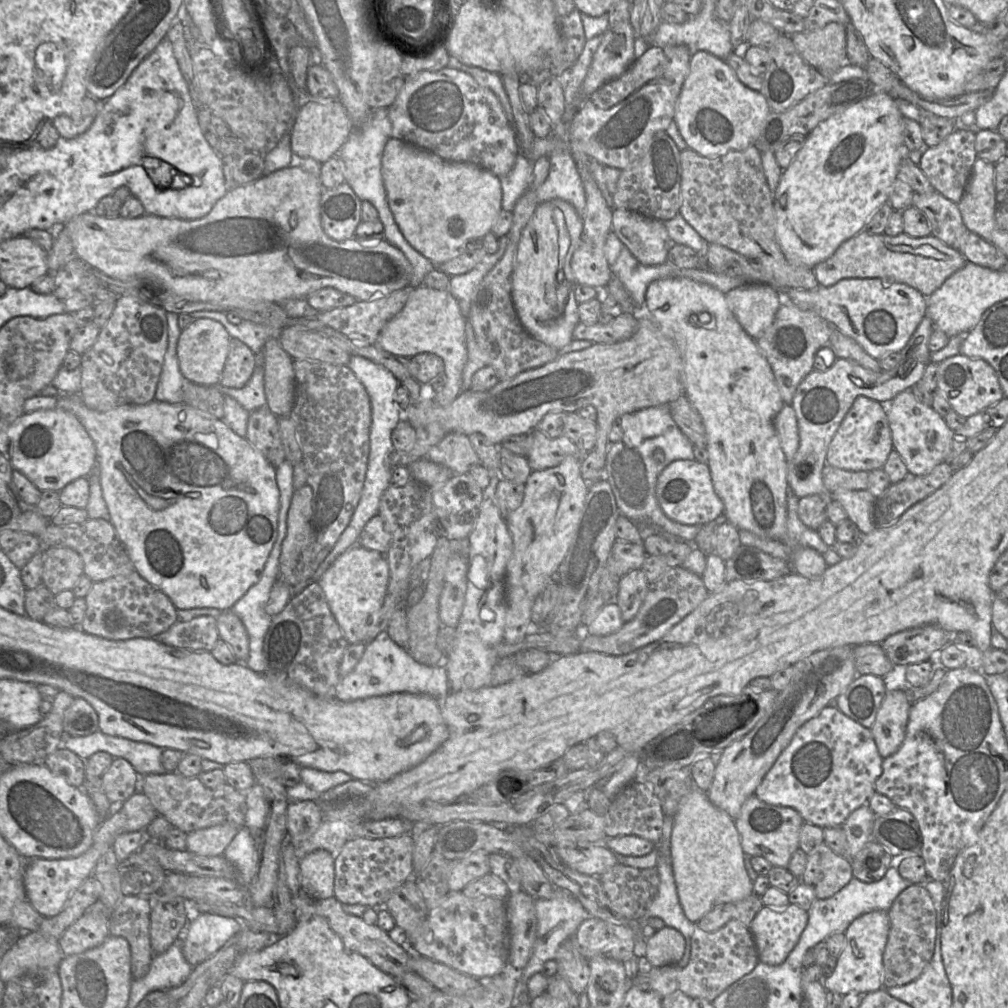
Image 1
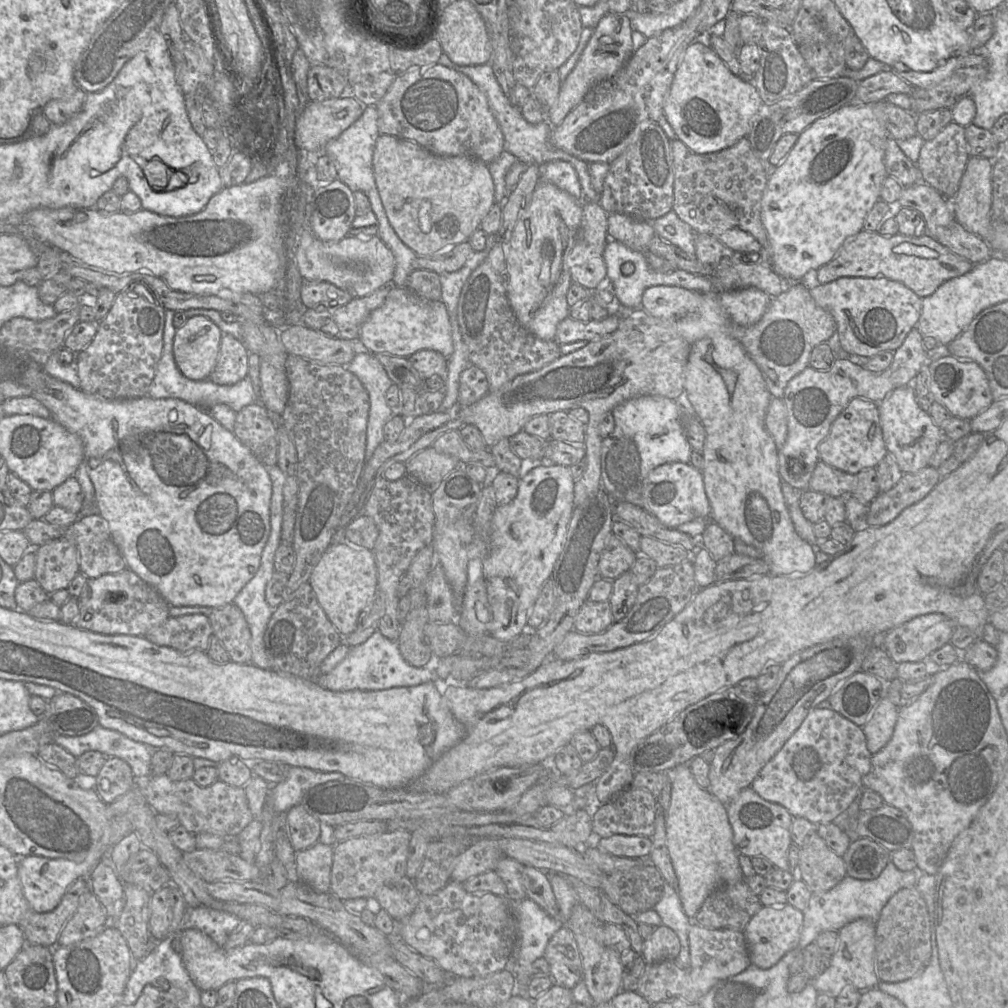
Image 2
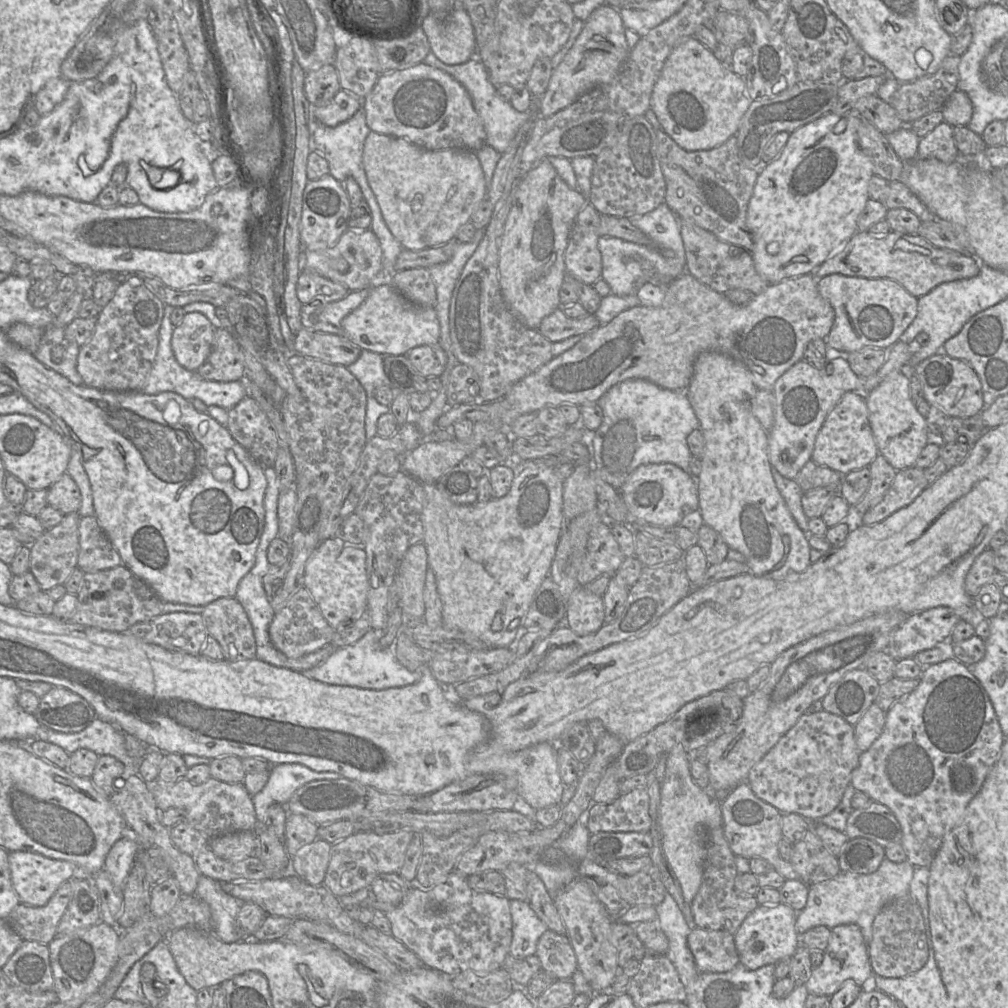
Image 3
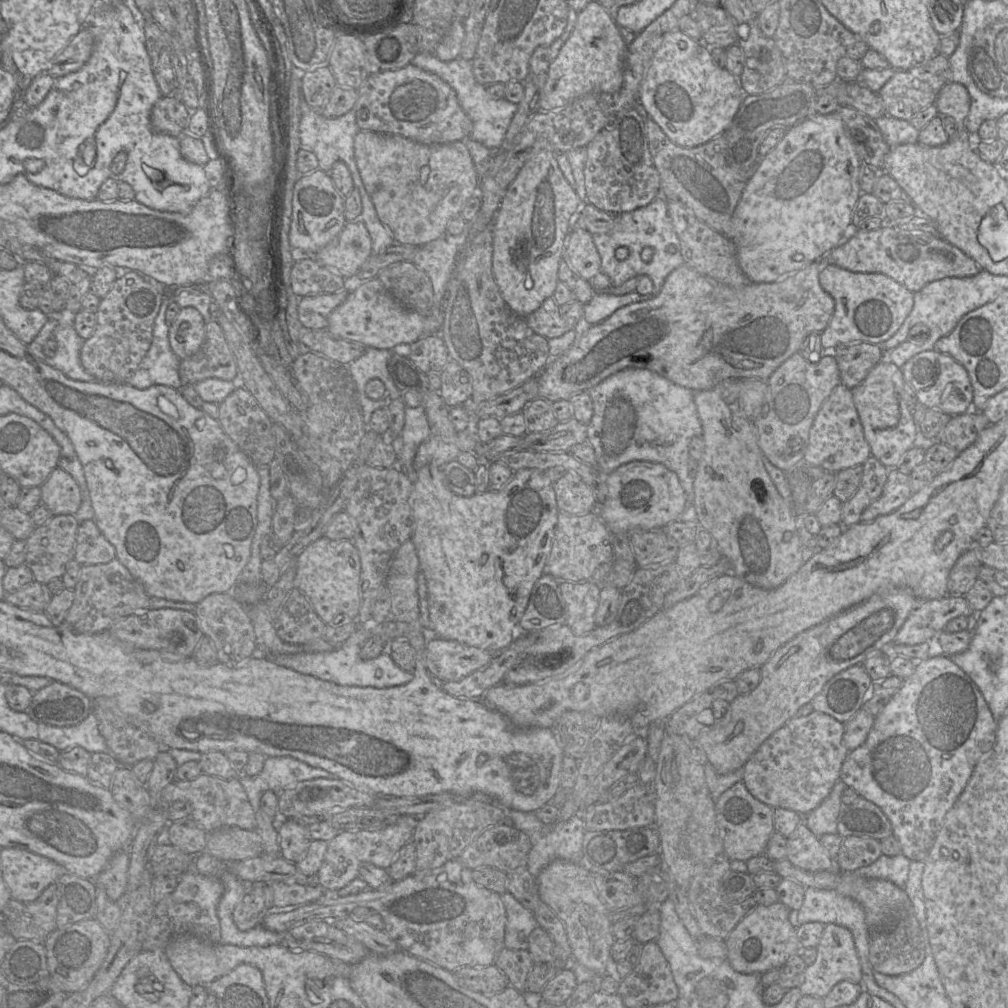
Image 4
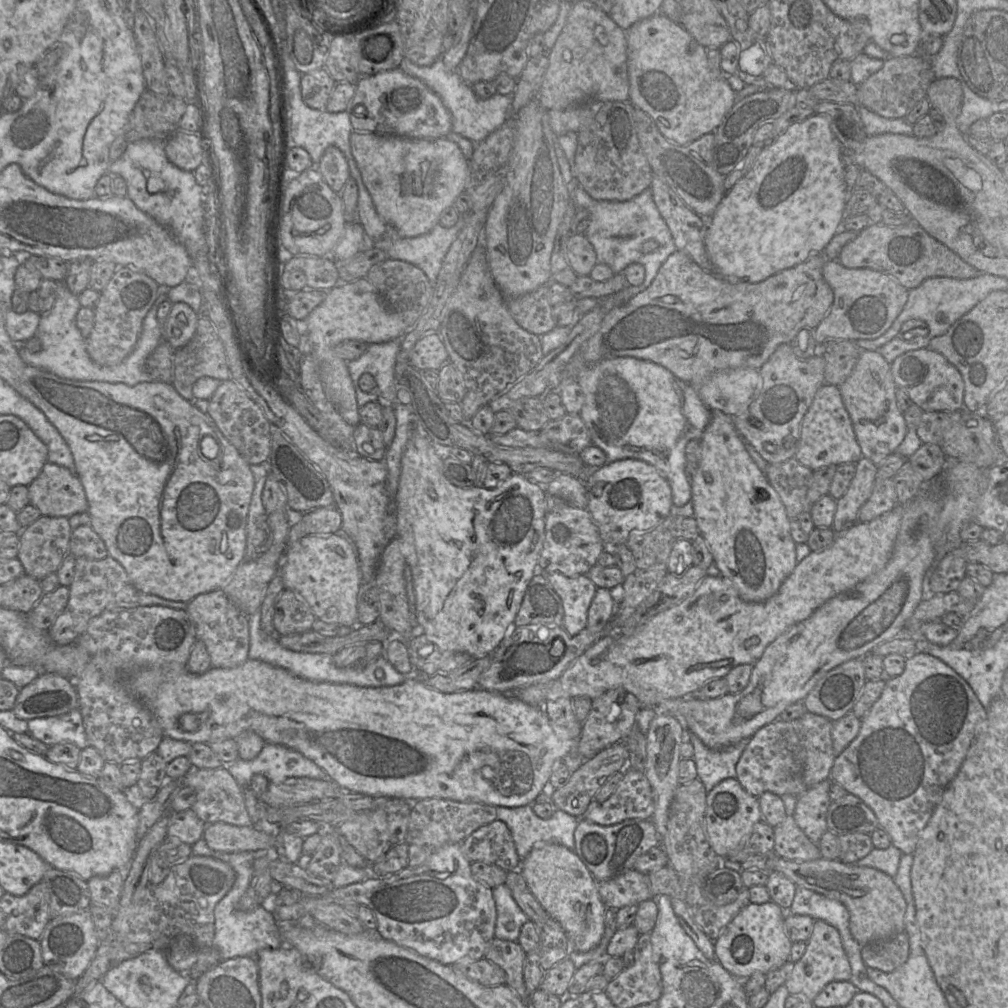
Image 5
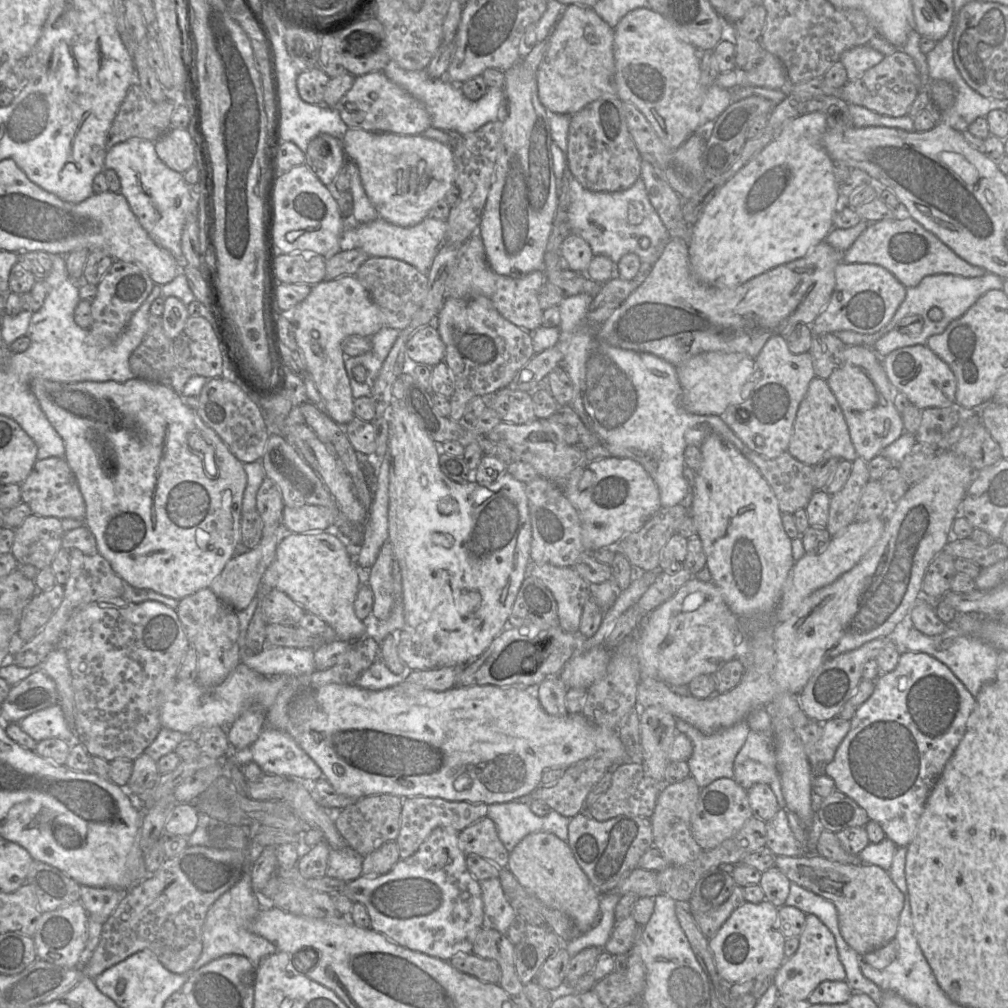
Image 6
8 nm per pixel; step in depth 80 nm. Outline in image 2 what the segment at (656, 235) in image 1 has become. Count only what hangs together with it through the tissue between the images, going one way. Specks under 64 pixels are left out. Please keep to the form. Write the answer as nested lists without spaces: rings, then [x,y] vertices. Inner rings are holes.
[[[620,213],[608,216],[608,234],[638,252],[648,251],[650,240],[656,236],[651,221]]]

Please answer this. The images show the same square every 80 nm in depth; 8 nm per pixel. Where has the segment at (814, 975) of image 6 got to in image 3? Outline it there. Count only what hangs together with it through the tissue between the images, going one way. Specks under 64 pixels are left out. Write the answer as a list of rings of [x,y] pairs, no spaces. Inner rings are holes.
[[[843,924],[831,928],[831,936],[823,952],[822,963],[812,970],[810,978],[804,985],[809,994],[831,997],[845,982],[854,982],[864,989],[873,979],[873,975],[868,955],[868,945],[860,928],[856,924]]]

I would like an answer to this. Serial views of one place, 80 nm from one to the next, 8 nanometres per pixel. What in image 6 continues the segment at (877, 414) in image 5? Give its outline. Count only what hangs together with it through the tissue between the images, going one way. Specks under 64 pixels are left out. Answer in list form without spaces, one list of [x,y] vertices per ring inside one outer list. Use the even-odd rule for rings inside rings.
[[[846,346],[841,364],[826,382],[843,411],[859,458],[871,461],[905,432],[902,414],[894,405],[896,390],[888,379],[882,357],[873,348]]]

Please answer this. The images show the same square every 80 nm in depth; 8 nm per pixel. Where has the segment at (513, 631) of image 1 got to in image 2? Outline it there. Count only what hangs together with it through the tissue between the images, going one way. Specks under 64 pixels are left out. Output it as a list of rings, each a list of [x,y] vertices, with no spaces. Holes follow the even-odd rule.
[[[541,465],[519,479],[517,495],[510,503],[497,506],[492,520],[491,552],[482,560],[491,609],[491,620],[485,623],[485,634],[501,641],[511,641],[522,633],[542,586],[550,578],[554,564],[562,551],[568,524],[575,509],[574,485],[575,480],[569,466]]]

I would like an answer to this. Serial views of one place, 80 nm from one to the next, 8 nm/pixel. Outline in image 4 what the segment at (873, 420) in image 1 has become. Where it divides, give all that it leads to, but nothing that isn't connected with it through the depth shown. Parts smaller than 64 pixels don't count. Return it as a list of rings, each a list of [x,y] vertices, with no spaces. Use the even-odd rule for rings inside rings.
[[[839,384],[823,402],[814,418],[803,461],[825,471],[838,473],[843,469],[863,465],[870,456],[871,449],[854,404],[852,390]]]

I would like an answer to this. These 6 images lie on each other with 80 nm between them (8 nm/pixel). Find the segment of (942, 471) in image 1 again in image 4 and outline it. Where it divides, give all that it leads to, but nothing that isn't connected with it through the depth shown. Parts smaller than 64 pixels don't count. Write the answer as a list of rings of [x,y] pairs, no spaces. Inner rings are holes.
[[[890,469],[881,496],[861,515],[862,522],[871,522],[901,507],[913,495],[910,476],[898,469]]]

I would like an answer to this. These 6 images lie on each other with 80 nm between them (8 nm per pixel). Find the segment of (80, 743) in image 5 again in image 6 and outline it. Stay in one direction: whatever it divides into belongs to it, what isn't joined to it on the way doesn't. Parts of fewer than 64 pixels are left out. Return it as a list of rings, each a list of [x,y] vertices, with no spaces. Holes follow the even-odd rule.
[[[59,704],[37,711],[23,718],[18,724],[36,742],[50,738],[64,740],[70,745],[79,742]]]

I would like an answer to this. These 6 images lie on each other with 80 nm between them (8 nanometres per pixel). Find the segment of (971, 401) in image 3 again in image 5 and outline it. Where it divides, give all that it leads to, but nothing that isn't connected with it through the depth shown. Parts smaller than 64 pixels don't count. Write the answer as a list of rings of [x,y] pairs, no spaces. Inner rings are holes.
[[[930,347],[910,350],[890,363],[898,388],[907,391],[913,402],[925,411],[964,409],[965,385],[960,371],[941,353]]]

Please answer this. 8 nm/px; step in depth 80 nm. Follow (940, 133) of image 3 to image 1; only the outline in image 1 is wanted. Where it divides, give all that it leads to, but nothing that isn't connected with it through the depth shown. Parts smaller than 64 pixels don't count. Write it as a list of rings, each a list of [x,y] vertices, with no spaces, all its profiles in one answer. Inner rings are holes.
[[[958,126],[939,144],[927,147],[920,159],[919,168],[928,178],[933,188],[956,204],[965,192],[974,162],[977,159],[975,139],[974,131],[967,127]]]

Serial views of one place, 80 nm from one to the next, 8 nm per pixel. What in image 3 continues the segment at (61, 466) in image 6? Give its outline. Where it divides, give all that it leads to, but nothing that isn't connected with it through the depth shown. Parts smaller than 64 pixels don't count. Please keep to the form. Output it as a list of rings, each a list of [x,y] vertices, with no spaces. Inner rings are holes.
[[[65,473],[47,489],[48,506],[60,511],[63,515],[77,513],[81,506],[80,490],[72,479]]]

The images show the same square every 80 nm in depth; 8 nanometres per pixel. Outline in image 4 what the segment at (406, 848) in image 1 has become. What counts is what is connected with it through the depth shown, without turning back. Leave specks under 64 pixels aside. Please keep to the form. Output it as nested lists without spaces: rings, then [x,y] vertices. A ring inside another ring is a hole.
[[[402,815],[397,822],[381,830],[340,831],[328,842],[323,862],[315,875],[317,883],[326,890],[337,891],[359,877],[359,867],[364,862],[380,868],[388,868],[399,850],[413,838],[419,817]]]

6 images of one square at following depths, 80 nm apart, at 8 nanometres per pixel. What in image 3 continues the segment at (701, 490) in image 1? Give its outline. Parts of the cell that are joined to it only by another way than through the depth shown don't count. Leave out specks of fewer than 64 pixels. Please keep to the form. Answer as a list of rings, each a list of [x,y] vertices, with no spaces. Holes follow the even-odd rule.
[[[670,463],[640,465],[629,475],[619,493],[634,517],[655,526],[678,525],[688,513],[699,509],[696,478]]]

